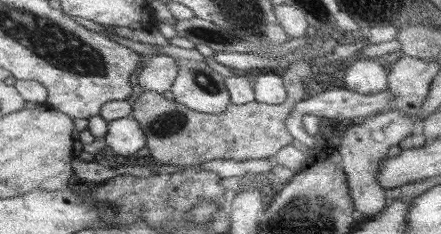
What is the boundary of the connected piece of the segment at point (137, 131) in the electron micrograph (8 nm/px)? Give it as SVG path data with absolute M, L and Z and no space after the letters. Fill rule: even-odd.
M124 117L109 123L109 131L105 136L106 146L119 156L135 155L138 150L147 146L147 136L139 120Z

